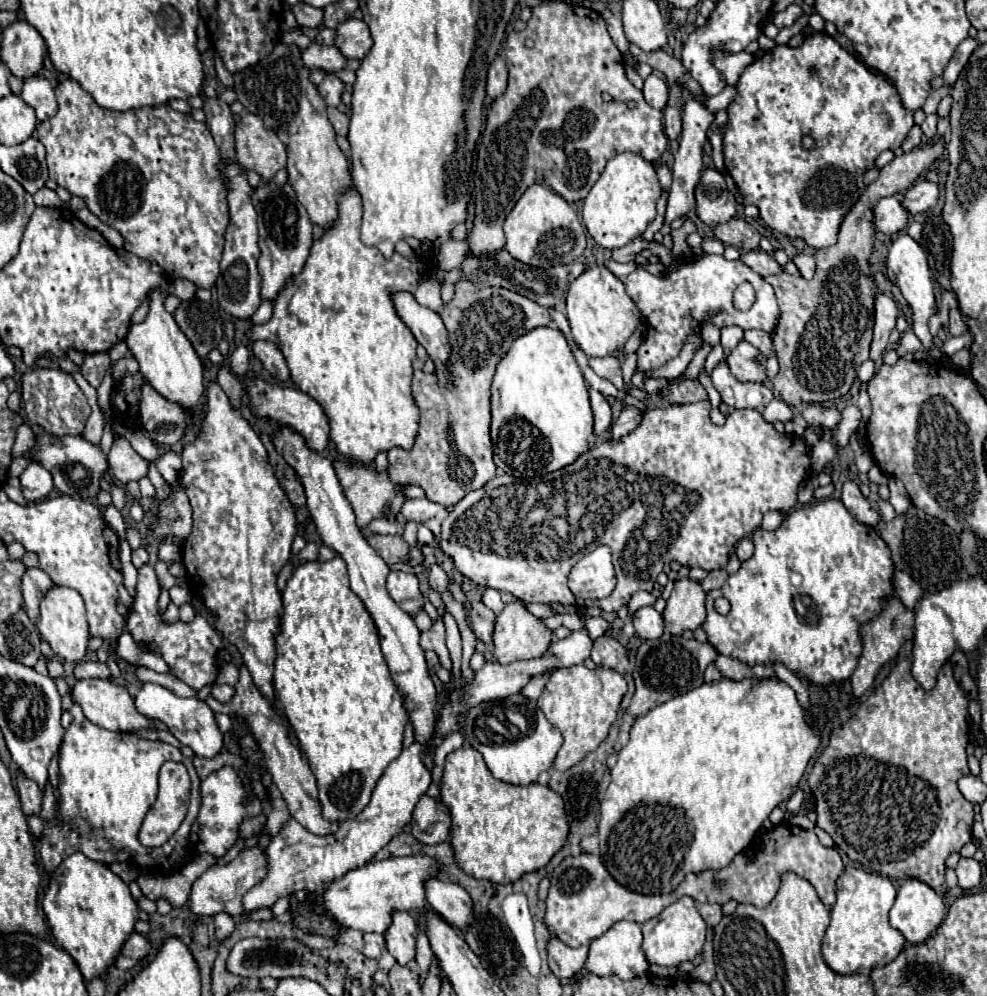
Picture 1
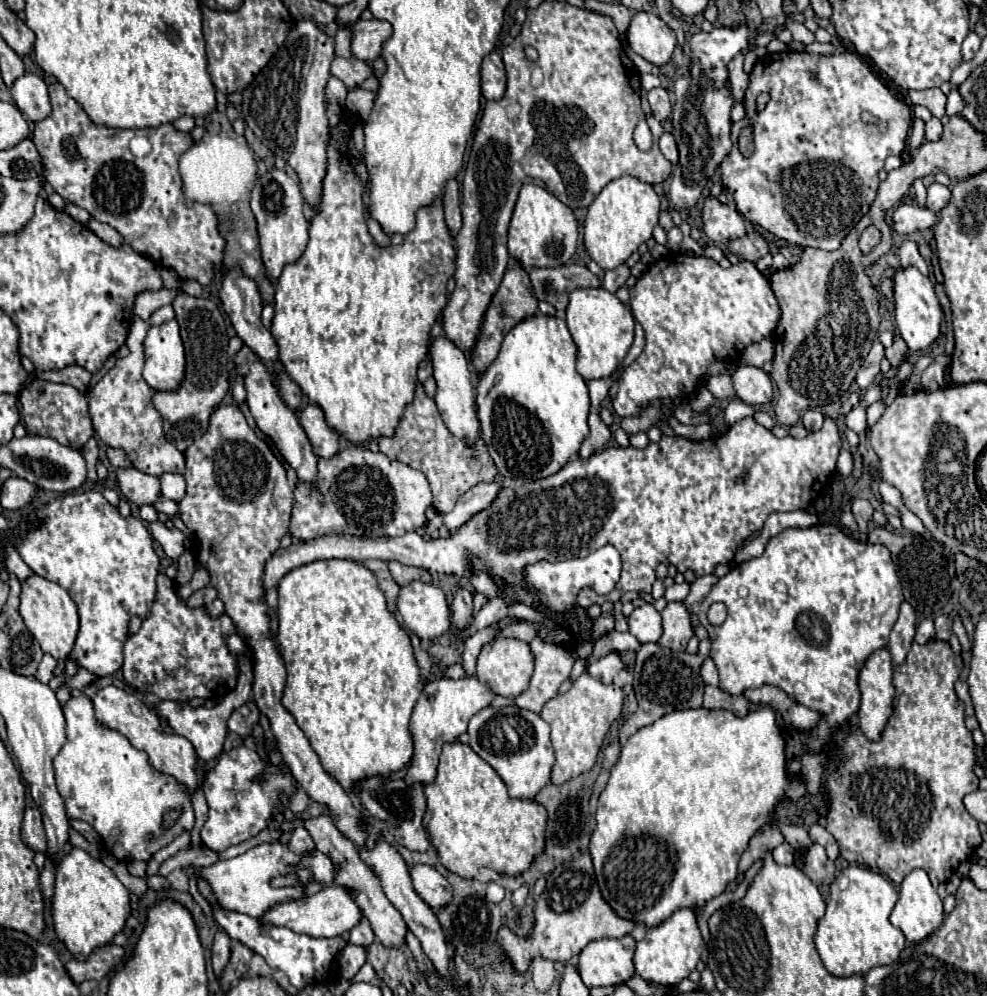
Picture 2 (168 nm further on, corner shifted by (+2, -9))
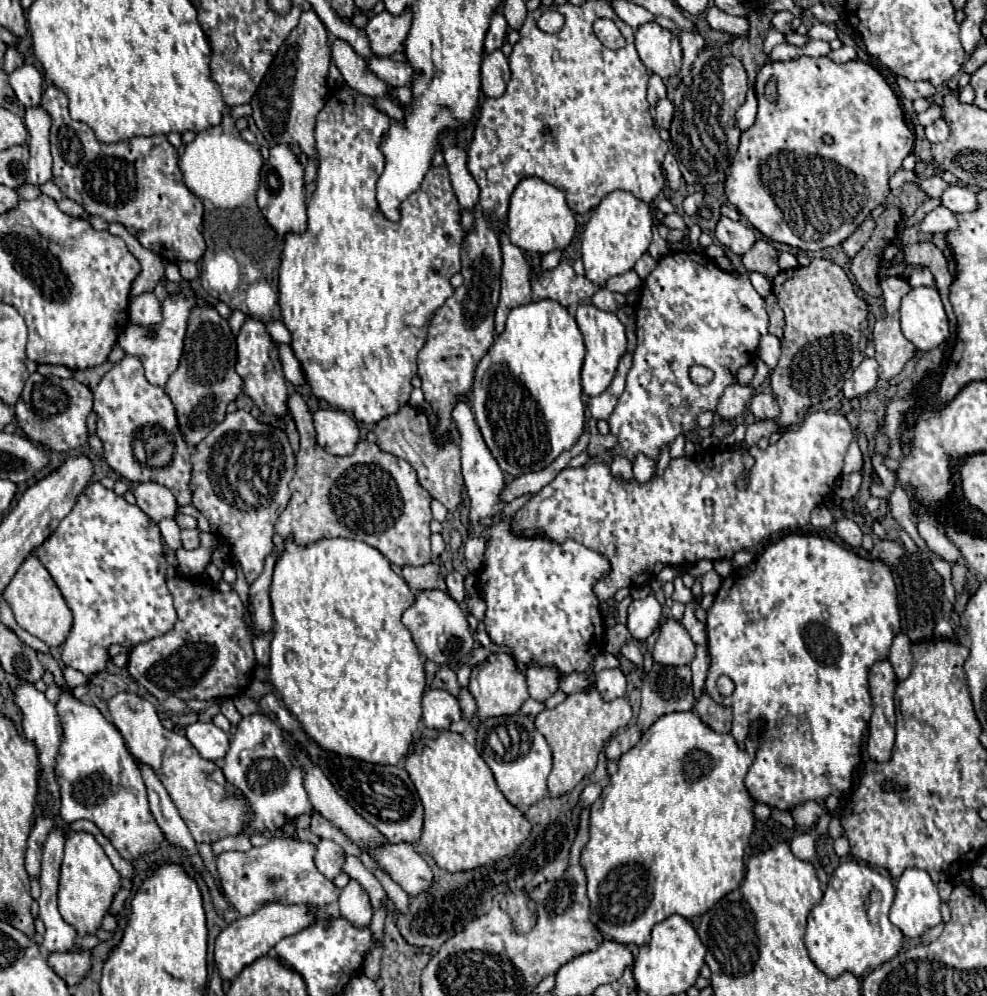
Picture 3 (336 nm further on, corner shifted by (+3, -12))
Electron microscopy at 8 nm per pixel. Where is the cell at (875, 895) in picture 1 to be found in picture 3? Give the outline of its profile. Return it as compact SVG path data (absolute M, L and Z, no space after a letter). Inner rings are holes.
M844 861L830 876L824 897L816 903L808 917L806 947L812 961L828 977L838 977L844 971L864 977L884 965L902 947L902 931L890 923L888 911L894 901L894 885L888 877L866 863Z

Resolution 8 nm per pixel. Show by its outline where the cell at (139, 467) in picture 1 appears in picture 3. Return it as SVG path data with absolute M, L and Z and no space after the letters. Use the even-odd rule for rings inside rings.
M140 483L134 489L136 495L136 505L148 513L150 519L162 521L162 519L174 519L178 515L178 503L172 495L170 489L158 483Z

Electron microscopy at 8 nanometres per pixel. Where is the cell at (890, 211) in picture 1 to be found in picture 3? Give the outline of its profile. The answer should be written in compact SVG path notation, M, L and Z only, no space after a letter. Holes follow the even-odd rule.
M946 207L934 209L934 211L928 213L928 215L924 217L924 221L920 223L920 229L922 229L924 233L930 233L930 235L934 235L934 233L948 233L948 231L952 231L952 229L956 229L956 227L958 227L956 213L952 213L952 211L946 209Z

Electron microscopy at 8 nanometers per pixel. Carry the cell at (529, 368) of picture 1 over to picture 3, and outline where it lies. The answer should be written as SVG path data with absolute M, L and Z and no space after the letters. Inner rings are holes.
M536 299L528 305L514 307L506 319L506 329L496 335L488 353L480 359L474 375L472 409L480 433L508 475L524 475L548 467L564 449L570 449L584 429L584 401L580 371L584 363L584 339L576 319L554 299Z

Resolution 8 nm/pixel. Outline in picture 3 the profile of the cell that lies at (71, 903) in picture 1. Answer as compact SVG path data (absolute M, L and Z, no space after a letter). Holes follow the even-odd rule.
M70 831L66 835L64 845L64 861L60 871L60 889L58 889L58 909L64 921L72 921L76 925L78 935L94 933L102 917L108 913L110 903L120 889L120 875L112 867L110 859L106 857L100 843L94 839L92 833L86 831Z

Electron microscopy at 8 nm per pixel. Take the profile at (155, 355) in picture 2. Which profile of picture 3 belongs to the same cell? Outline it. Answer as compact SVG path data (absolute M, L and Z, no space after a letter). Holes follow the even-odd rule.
M182 281L180 283L180 291L178 293L188 293L188 299L182 299L182 297L166 297L162 301L162 321L156 323L156 325L150 325L150 327L140 327L140 325L134 325L130 331L128 331L128 347L126 347L126 353L130 355L136 355L142 365L144 365L144 371L146 371L146 379L152 383L152 385L158 385L158 387L164 387L168 377L176 371L176 365L182 357L182 347L184 347L184 335L186 335L186 327L188 327L188 317L190 317L190 311L194 307L204 307L204 305L212 305L210 301L206 301L204 297L200 297L188 281Z

